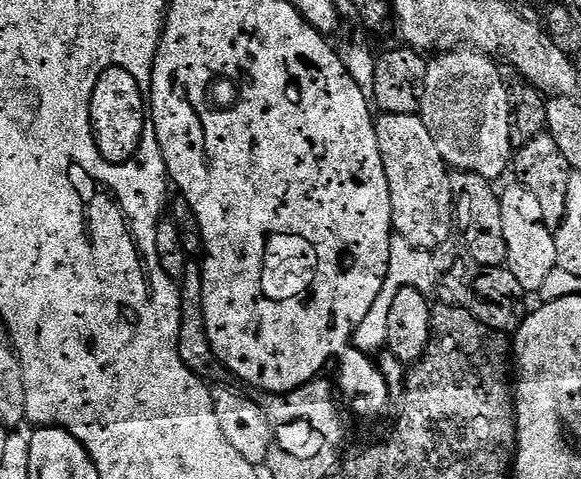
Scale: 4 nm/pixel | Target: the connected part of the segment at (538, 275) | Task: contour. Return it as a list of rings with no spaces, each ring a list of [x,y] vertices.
[[[519,183],[512,184],[505,190],[502,188],[499,193],[499,211],[503,211],[503,239],[507,239],[507,268],[515,279],[519,279],[526,294],[533,295],[541,290],[547,275],[557,268],[554,230],[543,223],[543,206],[535,200],[535,195]]]

